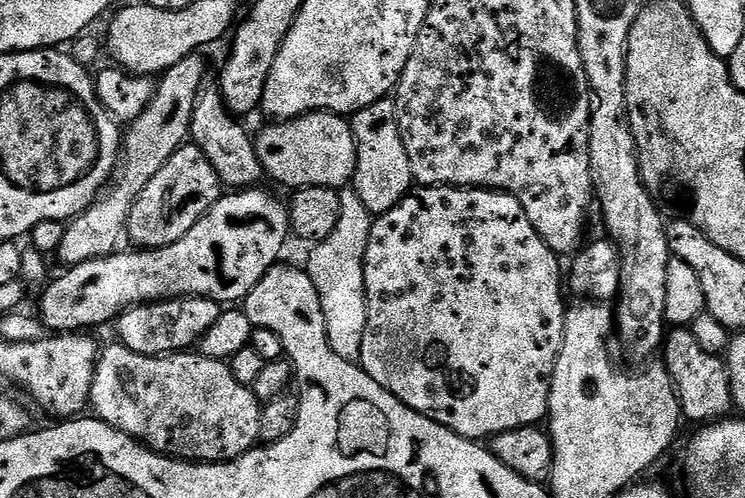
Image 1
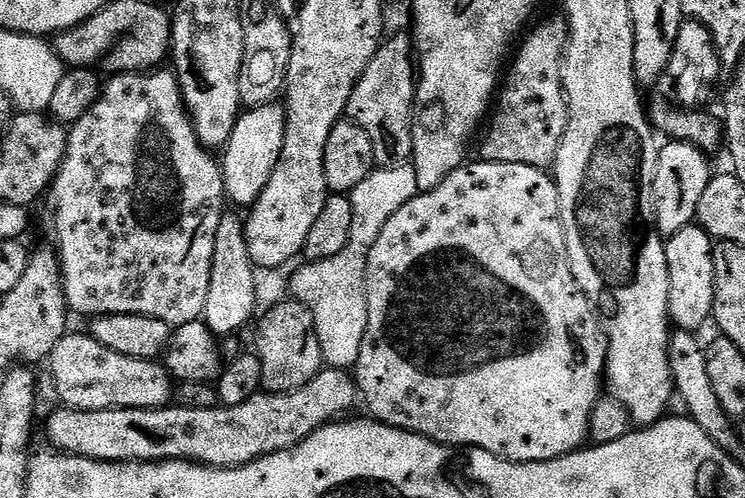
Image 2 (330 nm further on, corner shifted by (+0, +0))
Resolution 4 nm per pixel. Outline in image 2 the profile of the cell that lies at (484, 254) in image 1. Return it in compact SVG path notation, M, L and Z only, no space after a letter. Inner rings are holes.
M480 160L475 163L468 162L455 168L442 183L434 186L434 190L420 192L415 198L408 200L406 206L399 208L390 218L390 222L386 222L386 226L382 226L374 246L368 251L368 260L364 264L364 293L368 307L368 321L366 322L366 334L362 338L362 350L358 354L358 362L354 369L354 379L359 395L362 397L362 404L368 407L367 415L381 424L388 424L392 428L401 428L407 432L413 432L449 448L481 448L498 458L509 460L515 464L546 462L577 451L589 437L592 411L596 401L602 396L602 375L606 366L606 332L591 302L578 286L578 282L568 265L568 257L564 255L564 235L560 232L560 211L558 210L558 190L555 179L545 169L526 166L525 164L499 164L489 160Z

